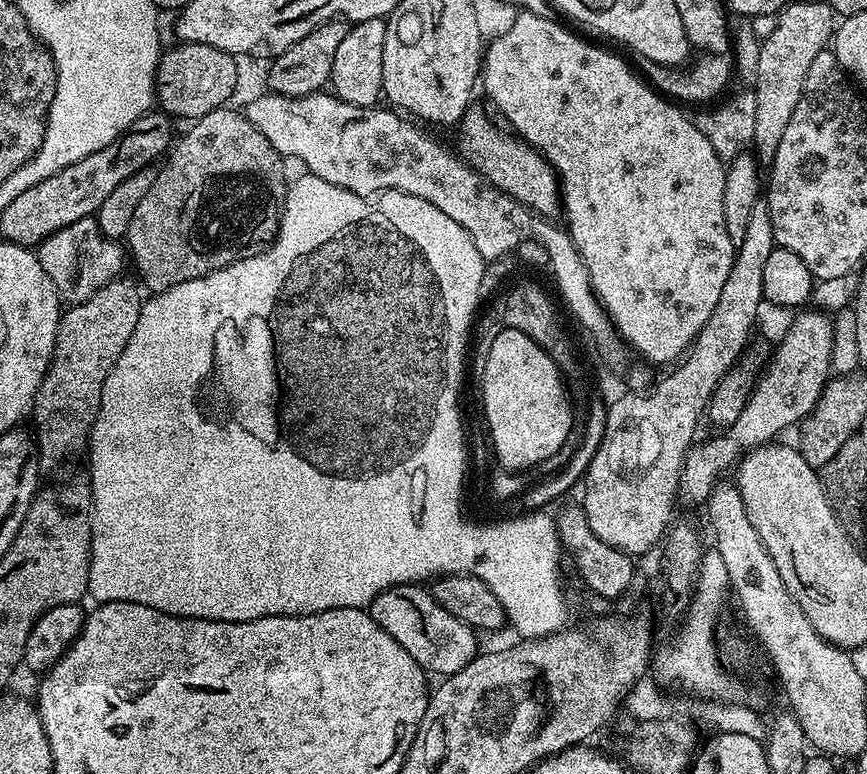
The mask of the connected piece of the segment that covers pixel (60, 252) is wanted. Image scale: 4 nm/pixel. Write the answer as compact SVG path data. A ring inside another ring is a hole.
M90 216L70 222L70 226L62 226L62 230L47 236L38 245L38 255L42 270L50 274L50 282L54 282L61 301L68 306L80 304L102 286L117 279L123 273L120 271L124 268L124 260L126 264L125 249L117 241L104 236L98 222Z

